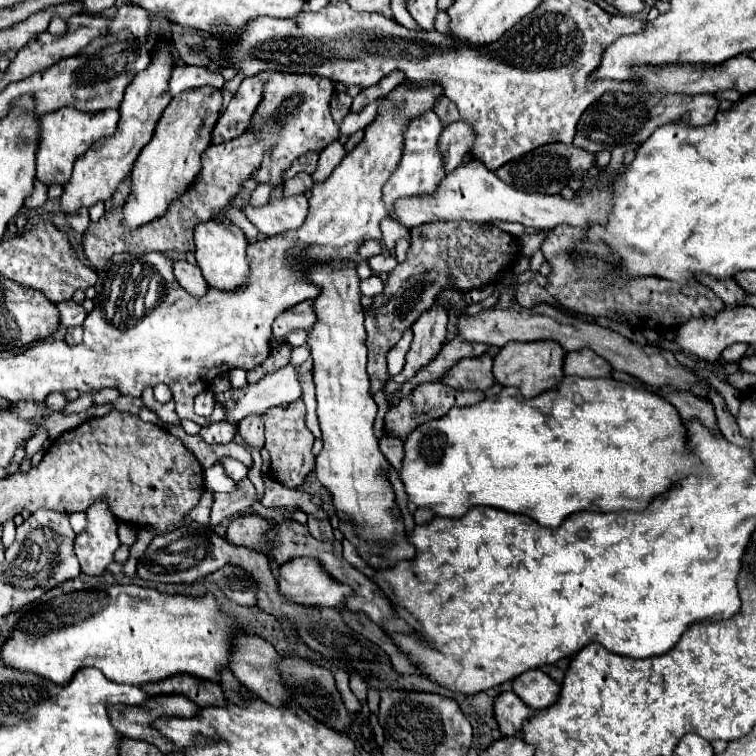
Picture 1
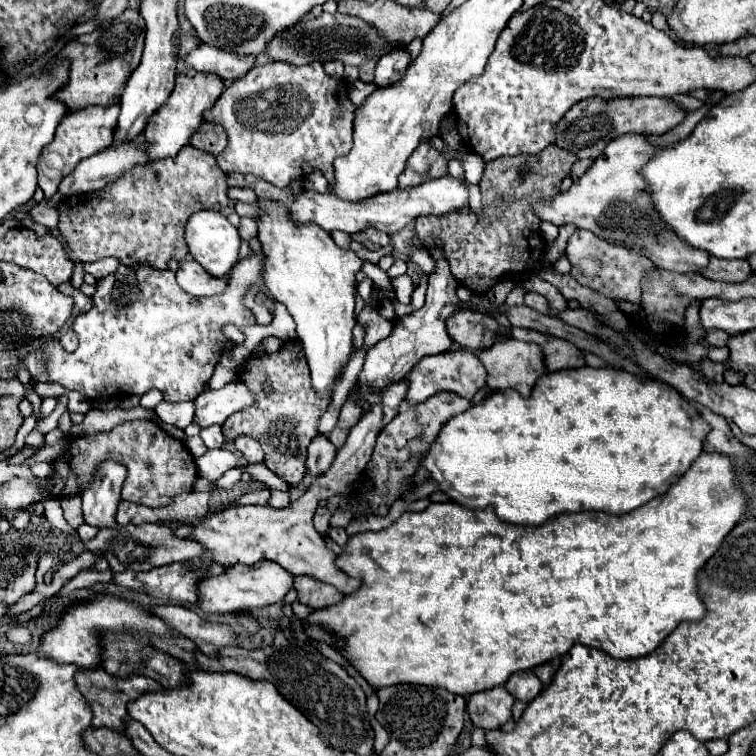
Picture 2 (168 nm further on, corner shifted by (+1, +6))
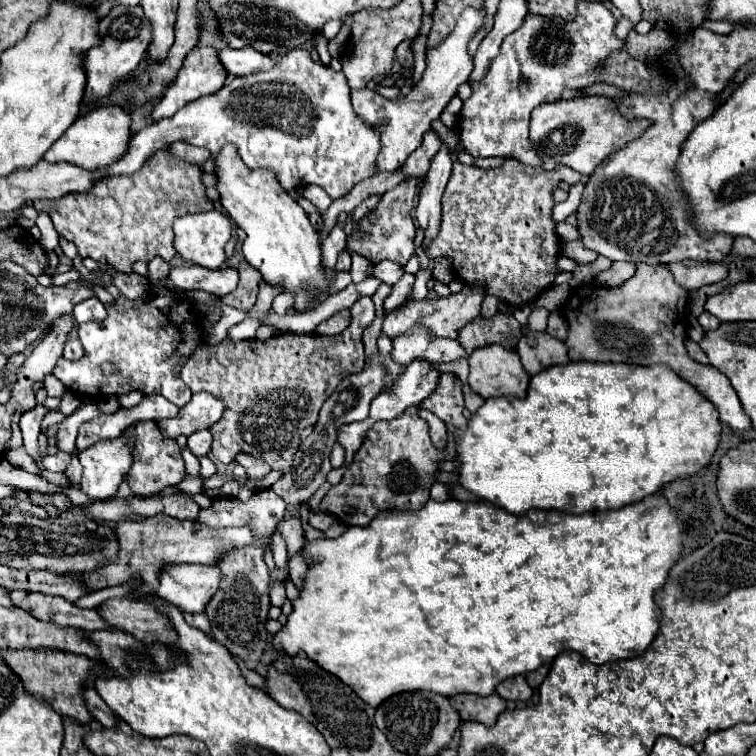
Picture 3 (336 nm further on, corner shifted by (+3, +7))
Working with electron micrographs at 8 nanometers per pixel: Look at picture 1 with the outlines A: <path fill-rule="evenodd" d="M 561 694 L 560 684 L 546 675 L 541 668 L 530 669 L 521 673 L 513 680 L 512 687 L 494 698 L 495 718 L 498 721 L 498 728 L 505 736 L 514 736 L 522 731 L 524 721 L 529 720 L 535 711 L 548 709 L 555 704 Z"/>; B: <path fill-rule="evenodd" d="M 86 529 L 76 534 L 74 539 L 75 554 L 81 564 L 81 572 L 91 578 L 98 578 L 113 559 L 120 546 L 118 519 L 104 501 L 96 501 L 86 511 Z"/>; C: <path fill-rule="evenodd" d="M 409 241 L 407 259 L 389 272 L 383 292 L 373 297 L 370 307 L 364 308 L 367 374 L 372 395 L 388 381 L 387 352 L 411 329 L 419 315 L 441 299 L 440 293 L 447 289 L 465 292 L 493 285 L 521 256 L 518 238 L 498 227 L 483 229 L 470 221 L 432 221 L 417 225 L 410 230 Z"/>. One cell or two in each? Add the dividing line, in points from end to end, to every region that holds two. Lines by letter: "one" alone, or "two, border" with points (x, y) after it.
A: two, border (511, 688), (524, 702), (535, 710)
B: one
C: one

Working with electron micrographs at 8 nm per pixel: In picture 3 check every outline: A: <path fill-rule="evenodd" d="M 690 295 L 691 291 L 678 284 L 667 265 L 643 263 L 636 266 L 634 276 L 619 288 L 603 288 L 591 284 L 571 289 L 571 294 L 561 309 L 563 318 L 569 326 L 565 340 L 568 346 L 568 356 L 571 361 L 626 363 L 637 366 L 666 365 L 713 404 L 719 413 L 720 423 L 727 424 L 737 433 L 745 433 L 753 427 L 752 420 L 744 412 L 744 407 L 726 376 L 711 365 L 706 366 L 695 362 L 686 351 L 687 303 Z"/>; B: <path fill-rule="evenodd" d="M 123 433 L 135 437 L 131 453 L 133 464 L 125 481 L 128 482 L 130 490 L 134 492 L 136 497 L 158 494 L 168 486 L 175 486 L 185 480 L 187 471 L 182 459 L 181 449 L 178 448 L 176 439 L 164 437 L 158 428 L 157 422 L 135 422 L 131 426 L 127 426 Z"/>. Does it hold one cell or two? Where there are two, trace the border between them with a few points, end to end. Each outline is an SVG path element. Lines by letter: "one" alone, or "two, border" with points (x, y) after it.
A: one
B: one

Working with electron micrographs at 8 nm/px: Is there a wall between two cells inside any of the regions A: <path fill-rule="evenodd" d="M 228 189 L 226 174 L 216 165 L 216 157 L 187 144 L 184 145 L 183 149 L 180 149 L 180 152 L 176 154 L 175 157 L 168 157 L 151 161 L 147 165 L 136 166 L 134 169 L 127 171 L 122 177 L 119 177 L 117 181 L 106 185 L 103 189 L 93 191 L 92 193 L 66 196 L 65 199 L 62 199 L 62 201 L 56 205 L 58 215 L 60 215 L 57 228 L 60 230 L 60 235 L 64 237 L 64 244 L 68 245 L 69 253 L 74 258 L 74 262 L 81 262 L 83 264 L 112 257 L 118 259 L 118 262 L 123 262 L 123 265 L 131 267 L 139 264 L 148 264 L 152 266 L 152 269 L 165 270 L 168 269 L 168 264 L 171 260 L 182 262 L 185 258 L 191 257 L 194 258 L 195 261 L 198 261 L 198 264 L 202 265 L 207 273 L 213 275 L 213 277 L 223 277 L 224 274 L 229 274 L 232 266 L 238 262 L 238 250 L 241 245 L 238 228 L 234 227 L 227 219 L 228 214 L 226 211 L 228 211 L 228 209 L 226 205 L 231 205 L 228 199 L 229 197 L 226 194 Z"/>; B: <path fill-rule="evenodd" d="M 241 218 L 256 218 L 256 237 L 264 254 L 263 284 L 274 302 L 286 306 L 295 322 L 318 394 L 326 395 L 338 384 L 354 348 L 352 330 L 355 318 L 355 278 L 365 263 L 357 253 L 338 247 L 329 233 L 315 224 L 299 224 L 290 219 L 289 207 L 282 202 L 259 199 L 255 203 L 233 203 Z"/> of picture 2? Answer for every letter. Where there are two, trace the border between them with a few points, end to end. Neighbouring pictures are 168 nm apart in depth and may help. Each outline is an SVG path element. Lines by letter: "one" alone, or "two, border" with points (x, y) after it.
A: two, border (225, 211), (213, 209), (198, 210), (187, 219), (182, 234), (189, 256)
B: one

